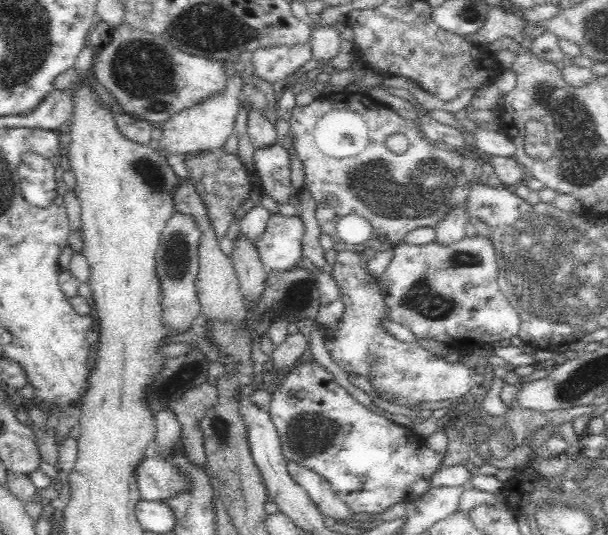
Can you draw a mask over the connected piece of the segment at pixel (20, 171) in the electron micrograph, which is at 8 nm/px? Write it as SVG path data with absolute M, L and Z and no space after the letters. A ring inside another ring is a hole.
M27 150L16 165L18 191L30 205L39 209L48 208L56 198L58 179L55 167L40 154Z

